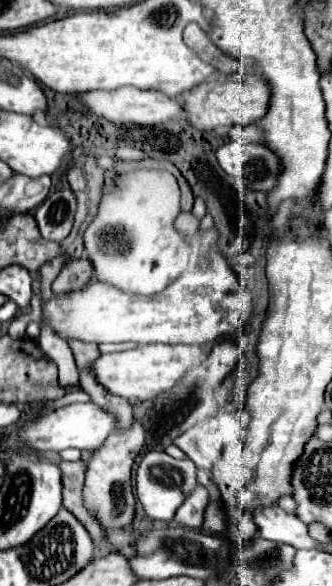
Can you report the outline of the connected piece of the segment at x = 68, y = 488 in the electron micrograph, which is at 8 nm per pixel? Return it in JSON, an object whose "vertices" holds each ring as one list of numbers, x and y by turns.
{"vertices":[[61,461,59,467,63,473,63,507,69,509,85,525,85,529,89,531,95,545,99,549,105,549,105,529,97,521,97,517,93,517,93,513,89,513,89,509,85,509,85,503,83,503,83,485,85,485,87,463,85,461,75,461,75,463]]}

